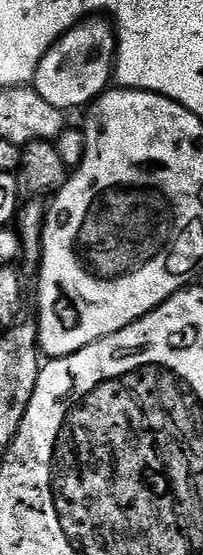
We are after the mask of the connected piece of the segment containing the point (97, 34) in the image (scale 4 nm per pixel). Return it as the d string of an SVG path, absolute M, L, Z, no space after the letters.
M102 16L87 17L68 31L41 59L32 81L33 89L45 102L65 112L87 107L99 98L113 79L117 36L113 25Z

